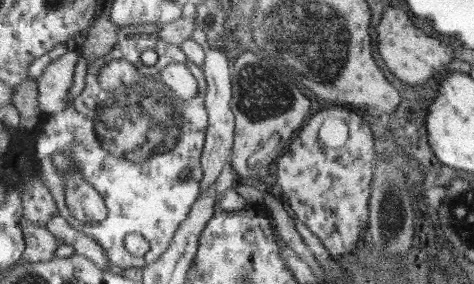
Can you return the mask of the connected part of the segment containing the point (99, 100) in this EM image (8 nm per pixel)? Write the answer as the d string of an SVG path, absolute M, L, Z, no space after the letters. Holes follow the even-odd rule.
M127 31L119 43L115 46L121 50L121 56L99 56L93 58L95 62L88 66L87 76L84 80L85 87L81 94L71 101L71 105L55 115L48 116L40 129L35 132L37 156L39 156L39 168L41 168L41 178L47 185L47 188L53 193L57 202L58 210L61 215L73 225L77 230L90 234L95 238L107 252L109 262L121 268L141 267L144 268L159 260L171 246L175 232L187 216L191 214L193 204L199 200L201 191L201 179L203 179L202 153L204 152L208 126L210 123L210 114L206 108L207 80L203 66L199 67L195 62L191 64L181 50L178 44L164 42L156 33L138 33ZM145 50L153 50L158 54L158 60L153 66L145 66L141 60L141 54ZM124 59L136 65L138 72L143 74L143 79L137 83L124 84L118 89L105 89L99 83L99 74L102 69L107 67L112 61ZM172 63L185 63L191 66L193 74L196 76L199 84L199 93L197 97L187 100L181 100L175 94L175 87L169 86L161 79L159 74ZM56 151L73 151L75 162L73 165L79 165L85 179L89 181L105 199L109 215L104 221L96 223L87 223L76 219L70 212L67 204L67 190L65 190L65 172L61 172L55 166L52 156ZM190 170L190 177L187 181L181 180L183 172ZM129 234L141 234L147 240L150 248L142 258L131 255L131 252L125 248L125 236Z

